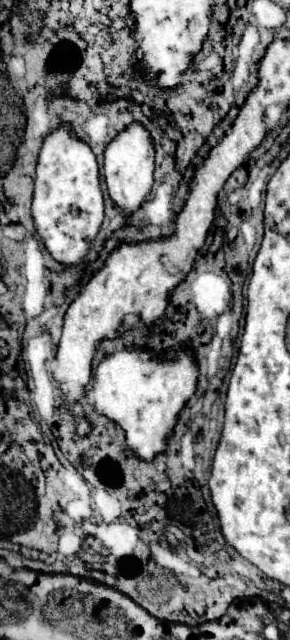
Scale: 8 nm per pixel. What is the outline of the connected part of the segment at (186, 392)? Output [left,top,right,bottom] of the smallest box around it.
[91,347,199,461]

